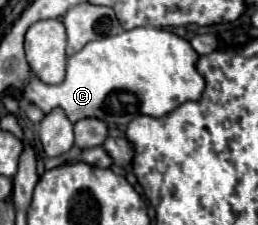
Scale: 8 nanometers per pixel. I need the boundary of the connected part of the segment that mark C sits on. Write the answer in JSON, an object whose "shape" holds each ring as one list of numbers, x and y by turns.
{"shape":[[141,26,141,28,133,28,133,30,127,30,117,36,107,36,107,38,85,44,83,50,69,56,67,76,57,86,49,86,45,82,41,82,31,72,29,82,17,94,19,94,19,98,37,106,43,114,49,114,55,108,63,108,65,116,69,118,71,124,75,124,83,118,97,118,109,126,125,126,125,124,129,124,129,120,133,120,139,114,159,118,159,116,173,112,177,106,181,106,187,100,199,100,199,96,205,88,205,80,201,80,201,76,195,70,197,56,199,54,191,48,191,44,185,38,175,36,173,32,167,32,161,28]]}

